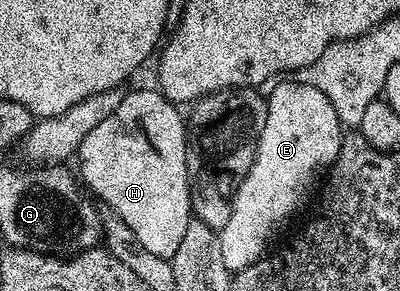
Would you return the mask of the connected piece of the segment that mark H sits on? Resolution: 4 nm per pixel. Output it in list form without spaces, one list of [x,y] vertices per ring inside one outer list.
[[[139,88],[136,92],[124,94],[121,106],[117,106],[117,110],[113,110],[113,114],[109,114],[109,118],[105,118],[105,122],[98,124],[85,142],[81,142],[77,153],[78,175],[86,191],[92,197],[100,196],[107,203],[106,207],[117,213],[121,222],[137,234],[137,242],[141,242],[149,254],[161,254],[161,258],[170,260],[173,254],[177,254],[177,246],[181,246],[181,238],[193,219],[191,185],[187,183],[187,126],[184,113],[179,113],[182,111],[162,92],[151,88]]]

